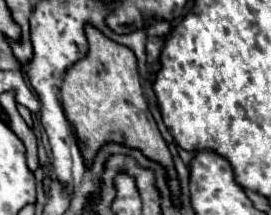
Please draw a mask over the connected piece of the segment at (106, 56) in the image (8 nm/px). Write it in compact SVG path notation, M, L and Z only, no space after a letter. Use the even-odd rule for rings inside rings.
M86 26L86 38L90 50L86 58L78 60L64 76L60 98L66 120L72 124L74 134L78 136L80 150L88 162L96 156L98 148L104 142L120 142L132 148L140 148L148 158L164 164L170 170L170 190L174 196L180 192L180 184L172 170L172 156L168 146L148 112L146 98L140 88L140 76L136 70L136 56L130 48L108 40L102 32Z

